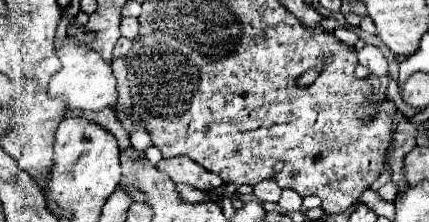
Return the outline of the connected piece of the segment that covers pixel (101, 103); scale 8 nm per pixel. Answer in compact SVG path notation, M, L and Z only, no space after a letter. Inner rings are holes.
M71 37L63 39L63 45L57 49L61 69L49 81L49 95L63 97L69 109L85 109L85 111L101 111L117 101L117 81L111 67L101 59L101 55L93 49L87 49L75 43Z

